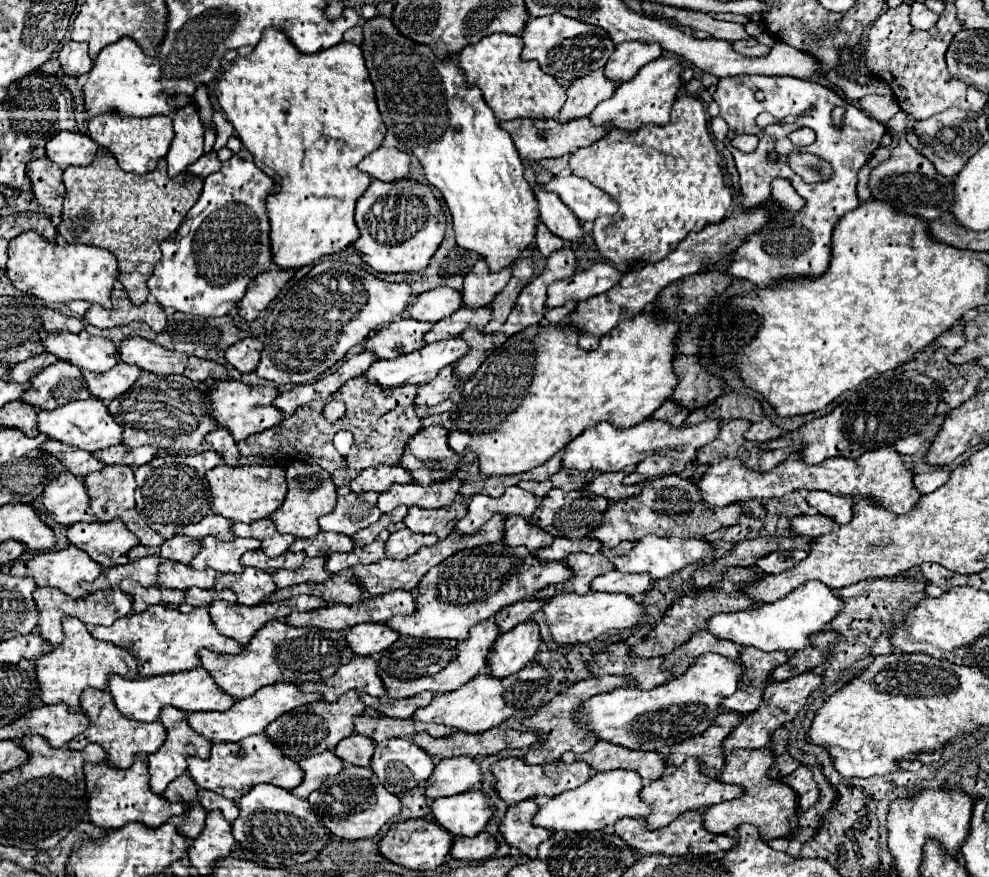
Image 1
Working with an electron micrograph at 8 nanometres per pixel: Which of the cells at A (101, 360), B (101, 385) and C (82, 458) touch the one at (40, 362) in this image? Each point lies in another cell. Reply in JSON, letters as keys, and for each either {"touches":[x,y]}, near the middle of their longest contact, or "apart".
{"A":{"touches":[51,354]},"B":"apart","C":"apart"}

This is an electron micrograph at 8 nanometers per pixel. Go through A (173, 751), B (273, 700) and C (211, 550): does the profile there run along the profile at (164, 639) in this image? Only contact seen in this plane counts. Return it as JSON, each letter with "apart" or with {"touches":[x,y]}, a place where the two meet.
{"A":"apart","B":"apart","C":"apart"}

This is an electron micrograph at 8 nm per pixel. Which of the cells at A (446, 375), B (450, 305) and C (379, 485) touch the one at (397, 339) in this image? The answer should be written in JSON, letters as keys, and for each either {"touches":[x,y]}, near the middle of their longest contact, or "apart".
{"A":"apart","B":{"touches":[421,321]},"C":"apart"}

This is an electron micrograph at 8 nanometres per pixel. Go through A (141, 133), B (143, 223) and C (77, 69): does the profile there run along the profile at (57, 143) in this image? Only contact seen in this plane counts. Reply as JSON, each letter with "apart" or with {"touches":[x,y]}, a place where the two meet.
{"A":{"touches":[93,139]},"B":{"touches":[83,166]},"C":"apart"}

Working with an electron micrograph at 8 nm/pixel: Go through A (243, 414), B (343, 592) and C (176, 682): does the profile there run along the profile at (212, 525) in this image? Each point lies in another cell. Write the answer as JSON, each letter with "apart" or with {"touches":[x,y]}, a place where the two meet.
{"A":"apart","B":"apart","C":"apart"}

